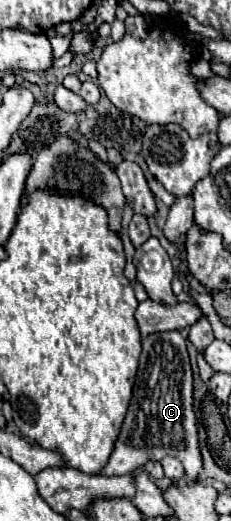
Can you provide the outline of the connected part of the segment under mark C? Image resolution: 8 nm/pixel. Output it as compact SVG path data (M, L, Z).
M179 331L151 333L143 337L133 399L115 443L115 451L101 475L127 475L143 467L147 461L159 461L165 455L177 457L183 463L189 481L199 477L203 457L199 451L197 417L193 413L193 373L185 339Z

